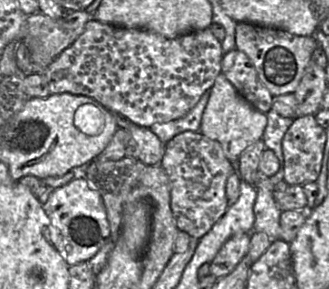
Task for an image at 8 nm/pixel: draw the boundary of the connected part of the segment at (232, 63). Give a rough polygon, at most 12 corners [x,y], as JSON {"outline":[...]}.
{"outline":[[224,54],[221,72],[255,109],[266,114],[273,96],[249,57]]}

